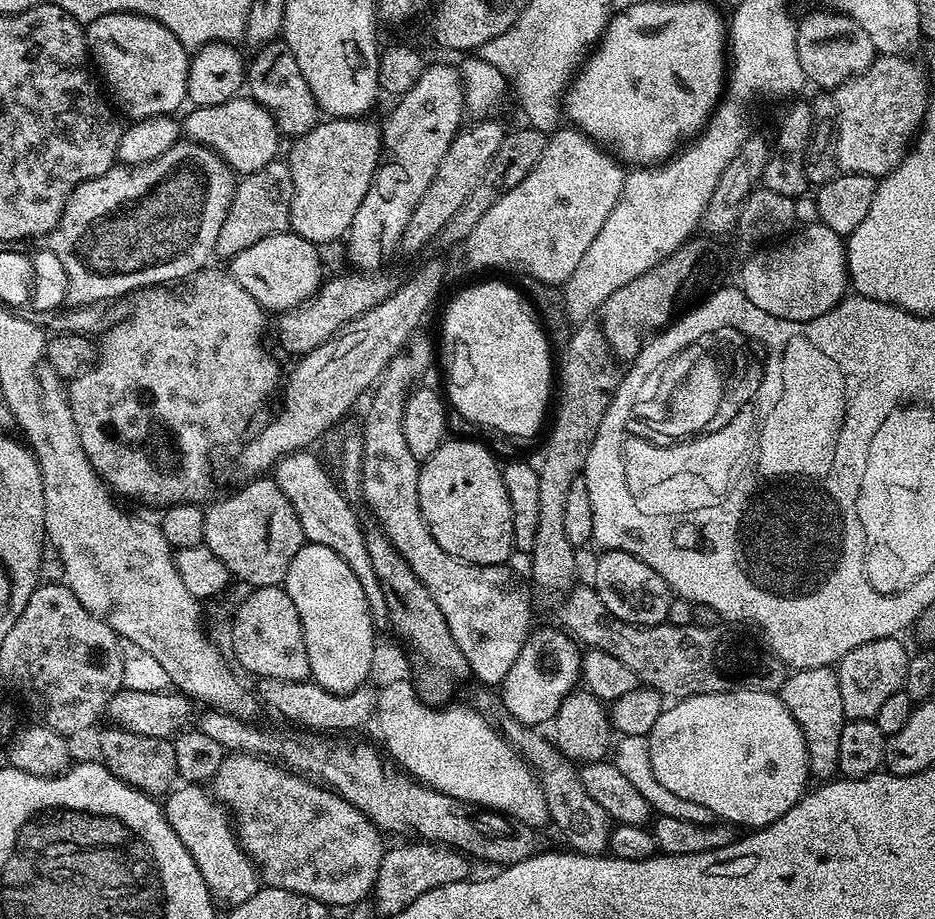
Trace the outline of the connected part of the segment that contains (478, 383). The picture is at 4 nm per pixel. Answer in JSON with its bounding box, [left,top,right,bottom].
[438,280,554,436]

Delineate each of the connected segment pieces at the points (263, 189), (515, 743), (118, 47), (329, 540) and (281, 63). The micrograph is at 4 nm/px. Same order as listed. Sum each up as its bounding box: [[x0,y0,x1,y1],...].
[[215,159,294,258],[499,714,613,856],[86,12,190,121],[274,450,387,626],[246,38,318,137]]

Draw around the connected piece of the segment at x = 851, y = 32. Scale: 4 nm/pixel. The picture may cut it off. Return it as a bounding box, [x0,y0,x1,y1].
[796,10,878,90]

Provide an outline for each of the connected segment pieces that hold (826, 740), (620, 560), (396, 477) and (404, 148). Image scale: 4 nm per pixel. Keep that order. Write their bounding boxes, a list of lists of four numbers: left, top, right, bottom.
[[778,667,846,777],[594,550,674,626],[360,338,533,686],[348,63,466,272]]

